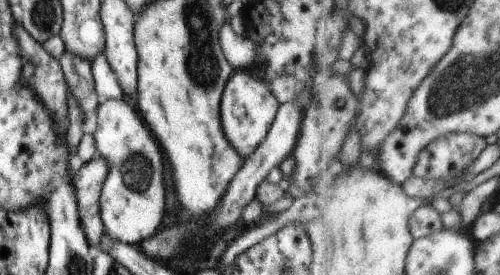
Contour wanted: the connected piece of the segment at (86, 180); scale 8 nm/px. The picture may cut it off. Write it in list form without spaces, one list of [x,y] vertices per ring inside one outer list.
[[[96,156],[96,159],[92,158],[82,163],[72,180],[78,202],[80,226],[88,238],[90,247],[98,246],[105,232],[100,216],[99,200],[106,176],[108,176],[108,160]]]

